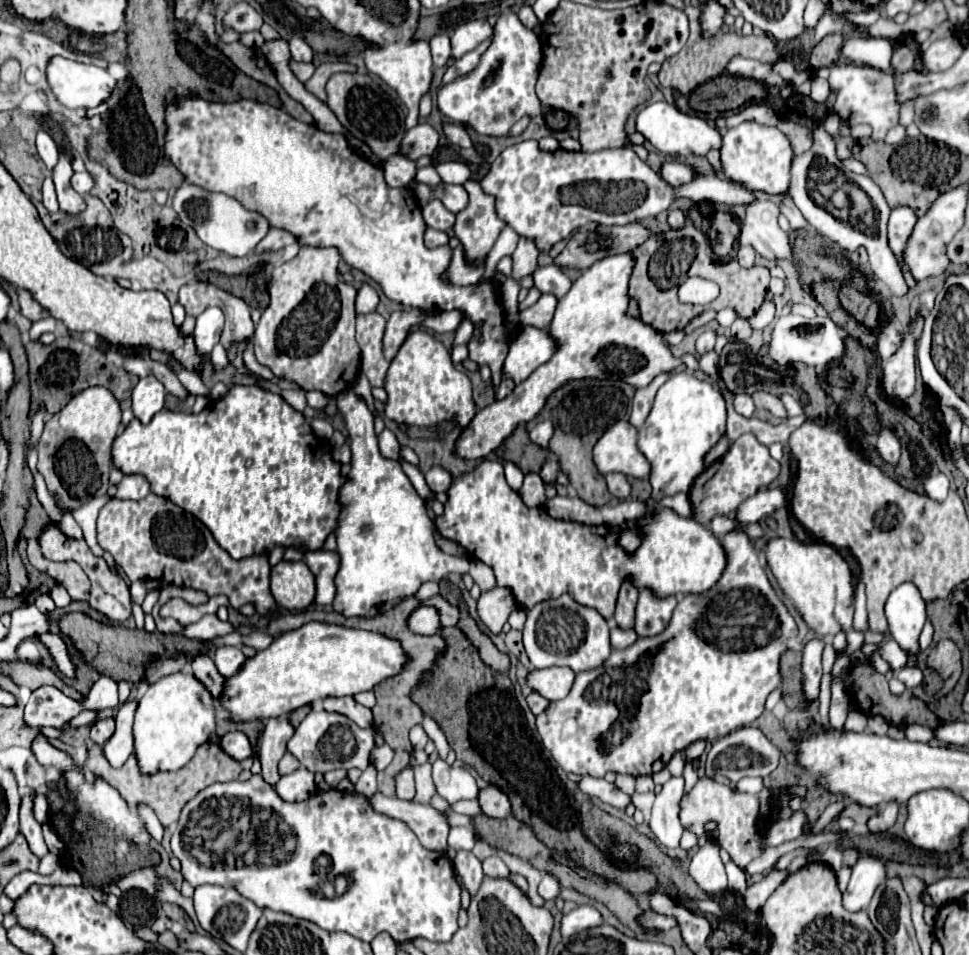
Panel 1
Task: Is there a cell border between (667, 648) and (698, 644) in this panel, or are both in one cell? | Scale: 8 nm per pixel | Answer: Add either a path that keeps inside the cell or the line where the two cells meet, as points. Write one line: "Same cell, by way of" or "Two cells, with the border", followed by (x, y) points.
Same cell, by way of (683, 647)

